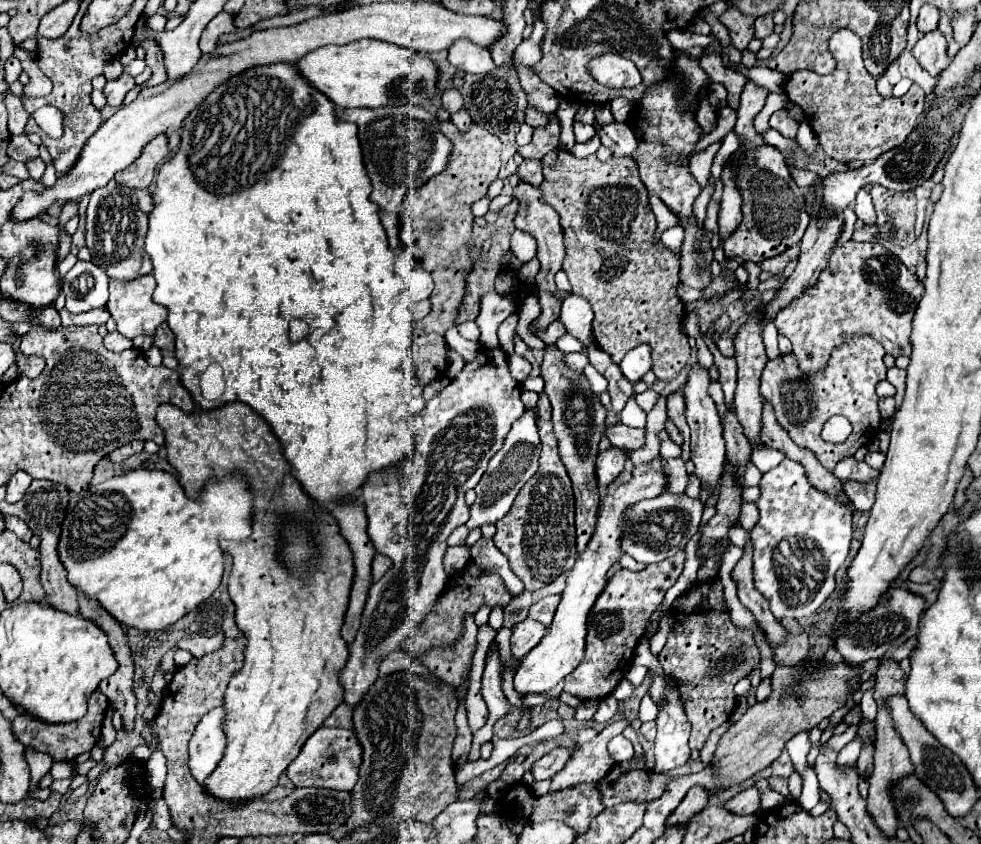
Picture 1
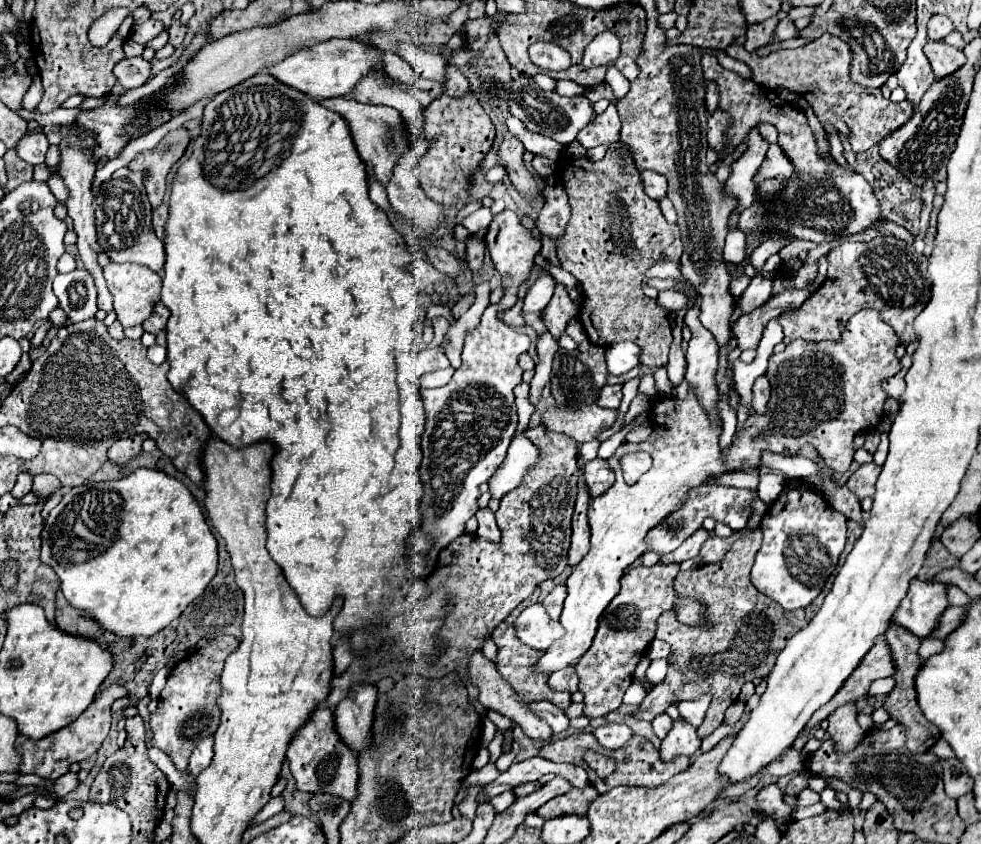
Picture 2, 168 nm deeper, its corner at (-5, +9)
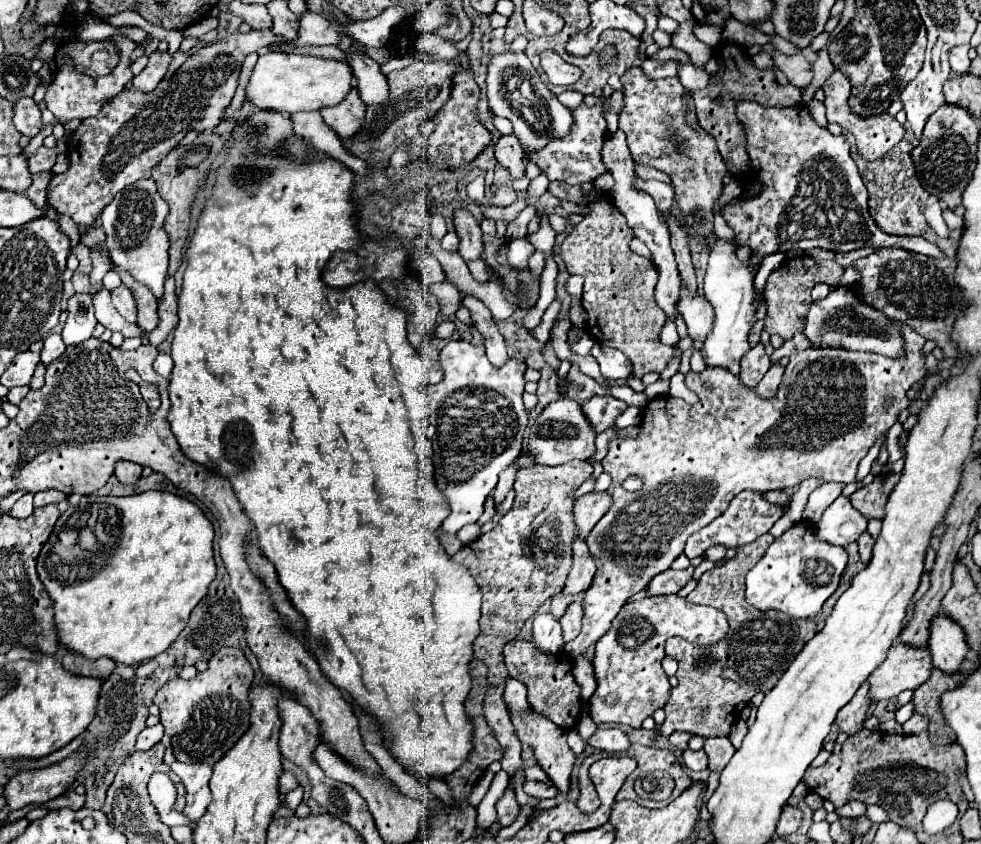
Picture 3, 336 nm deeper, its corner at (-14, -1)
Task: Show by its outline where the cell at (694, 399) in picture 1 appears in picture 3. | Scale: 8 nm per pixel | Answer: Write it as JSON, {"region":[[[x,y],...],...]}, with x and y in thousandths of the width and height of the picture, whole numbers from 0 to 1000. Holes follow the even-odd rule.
{"region":[[[697,338],[691,357],[691,371],[699,383],[701,399],[707,404],[707,411],[716,416],[716,402],[720,402],[720,392],[724,392],[726,378],[726,364],[722,354],[716,347],[707,347]]]}

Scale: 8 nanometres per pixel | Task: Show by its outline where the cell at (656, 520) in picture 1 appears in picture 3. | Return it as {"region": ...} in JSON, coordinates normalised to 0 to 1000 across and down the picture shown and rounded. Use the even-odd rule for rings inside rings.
{"region":[[[756,582],[756,584],[752,584],[752,586],[746,591],[744,601],[742,601],[732,615],[728,615],[728,620],[720,622],[716,629],[707,632],[707,634],[701,639],[697,655],[699,655],[701,662],[707,662],[707,660],[714,660],[714,658],[716,658],[722,648],[726,648],[726,646],[738,646],[740,650],[750,650],[750,648],[754,648],[754,646],[767,643],[767,641],[773,639],[775,634],[783,632],[783,629],[787,627],[787,622],[797,613],[797,608],[799,608],[799,605],[797,605],[795,601],[783,596],[777,584],[773,584],[773,582]]]}

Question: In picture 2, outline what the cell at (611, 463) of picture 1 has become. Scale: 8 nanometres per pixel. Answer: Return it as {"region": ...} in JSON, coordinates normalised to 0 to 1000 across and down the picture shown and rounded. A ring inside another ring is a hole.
{"region":[[[607,541],[604,546],[596,549],[594,558],[596,558],[596,570],[598,570],[602,589],[609,589],[609,586],[617,584],[617,579],[621,579],[627,570],[627,560],[623,558],[619,544]]]}

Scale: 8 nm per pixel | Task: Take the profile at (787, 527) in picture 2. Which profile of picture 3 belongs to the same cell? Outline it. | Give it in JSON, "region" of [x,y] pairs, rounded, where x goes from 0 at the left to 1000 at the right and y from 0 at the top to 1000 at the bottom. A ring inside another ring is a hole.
{"region":[[[815,617],[793,636],[760,681],[760,712],[775,724],[793,722],[805,731],[830,731],[838,724],[840,712],[852,700],[864,658],[856,648],[846,648],[830,639],[830,622]]]}

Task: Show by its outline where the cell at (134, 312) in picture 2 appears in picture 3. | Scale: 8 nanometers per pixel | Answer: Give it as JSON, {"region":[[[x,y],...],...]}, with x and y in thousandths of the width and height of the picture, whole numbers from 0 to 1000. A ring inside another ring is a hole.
{"region":[[[120,340],[116,345],[112,345],[112,354],[114,361],[118,364],[118,368],[133,383],[139,383],[139,366],[137,366],[137,352],[133,350],[133,345],[128,345],[128,340]]]}

